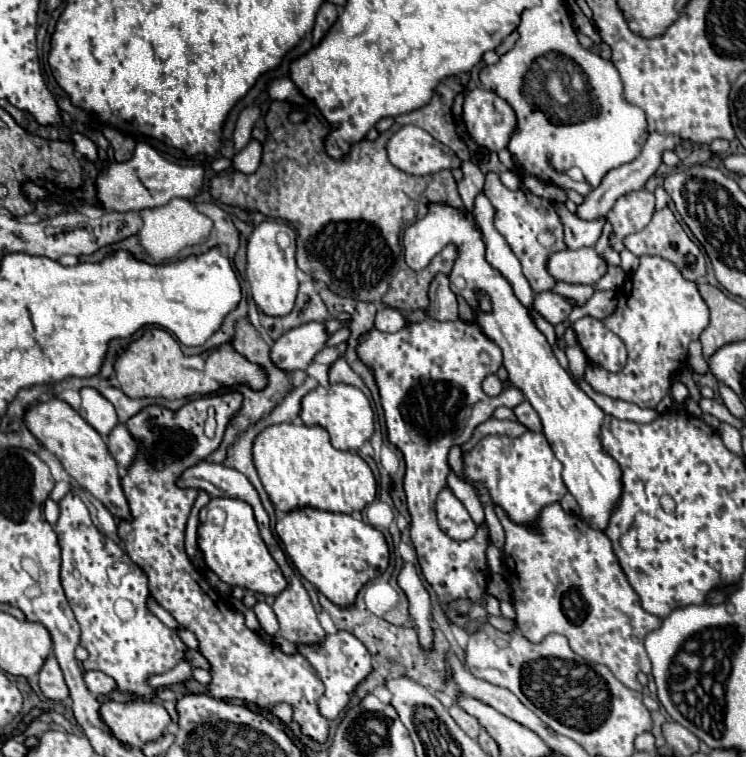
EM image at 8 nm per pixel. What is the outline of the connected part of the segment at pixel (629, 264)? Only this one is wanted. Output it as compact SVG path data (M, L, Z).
M627 249L620 253L621 264L620 266L626 273L634 272L639 266L639 258Z

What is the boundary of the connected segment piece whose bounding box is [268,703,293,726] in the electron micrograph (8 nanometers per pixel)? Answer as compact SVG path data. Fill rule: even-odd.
M286 703L277 704L268 709L268 711L273 714L273 716L277 716L285 726L289 726L291 724L291 716L293 716L293 710L291 710L291 706Z

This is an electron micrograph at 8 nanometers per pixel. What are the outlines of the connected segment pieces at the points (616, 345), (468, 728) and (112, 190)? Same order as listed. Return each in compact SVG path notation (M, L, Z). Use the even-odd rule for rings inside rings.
M583 316L573 322L573 330L587 360L609 372L621 372L627 362L627 350L623 340L613 334L601 320Z
M453 704L451 708L449 708L449 714L451 714L451 718L459 724L459 728L467 734L467 736L471 736L473 740L479 736L479 722L477 722L477 718L475 716L471 716L471 714L467 714L459 704Z
M137 142L133 158L127 162L111 162L97 178L97 196L105 210L129 212L143 208L161 208L171 202L171 198L193 200L203 186L201 166L181 166L165 160L147 142Z

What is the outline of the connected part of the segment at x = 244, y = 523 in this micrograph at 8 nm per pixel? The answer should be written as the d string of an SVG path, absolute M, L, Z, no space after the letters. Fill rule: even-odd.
M213 498L199 514L201 526L199 526L199 548L205 556L207 566L227 584L239 586L239 588L249 588L253 592L265 594L265 596L277 596L279 592L285 590L287 580L283 578L281 568L269 554L265 542L259 536L259 528L253 516L253 508L247 502L233 500L233 498ZM219 506L225 510L227 520L223 526L215 526L207 522L207 510Z

